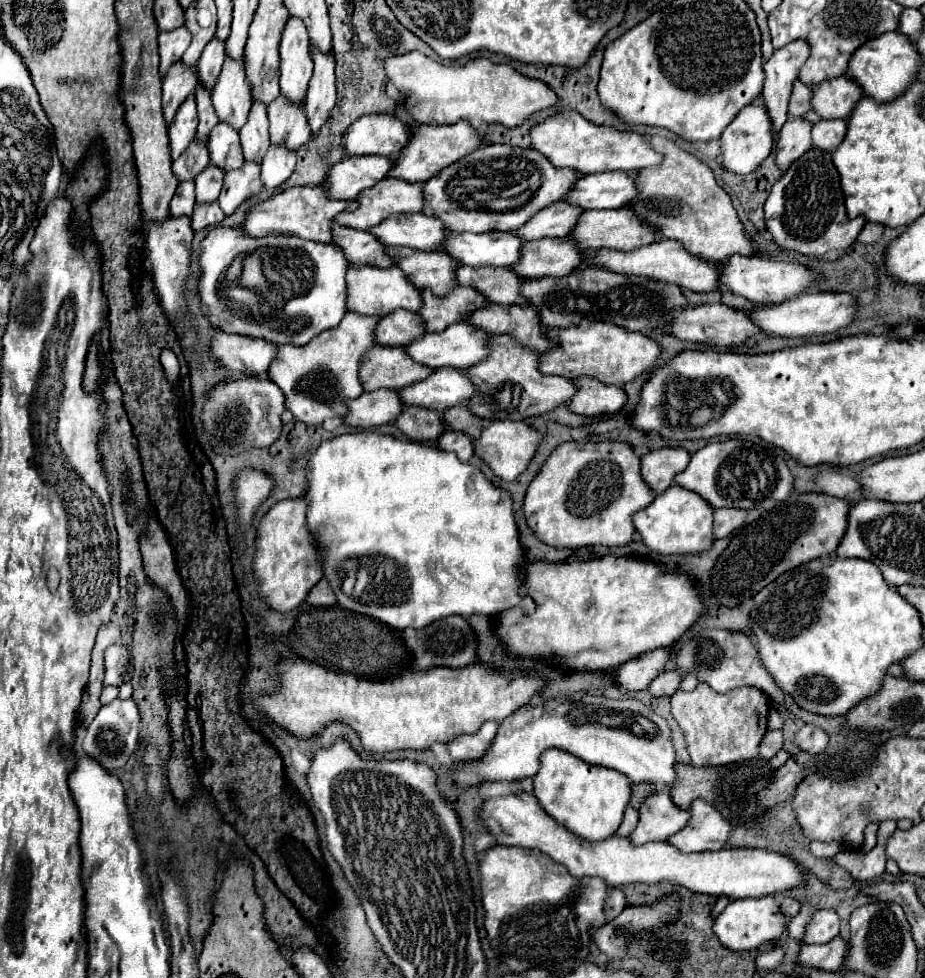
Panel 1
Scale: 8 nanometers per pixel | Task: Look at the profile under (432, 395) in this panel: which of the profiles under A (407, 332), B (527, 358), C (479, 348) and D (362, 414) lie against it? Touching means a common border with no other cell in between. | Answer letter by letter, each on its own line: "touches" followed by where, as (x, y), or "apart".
A: apart
B: touches (473, 384)
C: touches (450, 367)
D: touches (401, 399)

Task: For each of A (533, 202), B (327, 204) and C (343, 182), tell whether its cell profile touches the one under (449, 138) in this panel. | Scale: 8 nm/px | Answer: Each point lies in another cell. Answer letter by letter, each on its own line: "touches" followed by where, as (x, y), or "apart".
A: touches (453, 163)
B: apart
C: touches (391, 167)

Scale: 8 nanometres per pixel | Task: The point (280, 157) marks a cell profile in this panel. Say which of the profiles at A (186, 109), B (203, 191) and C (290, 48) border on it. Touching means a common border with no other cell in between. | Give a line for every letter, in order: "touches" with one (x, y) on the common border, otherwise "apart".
A: apart
B: apart
C: apart

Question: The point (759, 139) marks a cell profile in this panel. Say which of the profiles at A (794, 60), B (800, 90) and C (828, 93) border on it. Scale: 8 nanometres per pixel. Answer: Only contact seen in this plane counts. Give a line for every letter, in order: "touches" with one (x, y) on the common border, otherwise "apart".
A: touches (768, 117)
B: apart
C: apart

